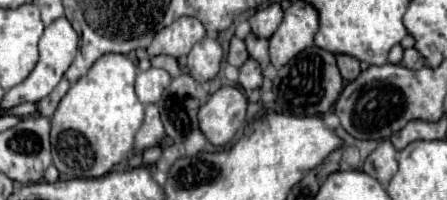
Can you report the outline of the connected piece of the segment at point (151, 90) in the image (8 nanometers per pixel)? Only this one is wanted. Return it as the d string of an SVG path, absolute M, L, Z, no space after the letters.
M150 67L148 71L138 73L136 77L136 95L138 99L148 105L148 103L156 103L162 95L162 91L170 85L170 75L164 69L156 69Z

